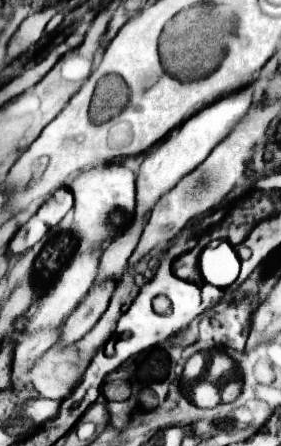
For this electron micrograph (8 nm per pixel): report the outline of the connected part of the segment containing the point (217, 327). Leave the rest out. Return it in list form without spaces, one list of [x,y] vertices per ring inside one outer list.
[[[247,301],[215,305],[211,313],[205,313],[199,323],[201,339],[213,339],[215,343],[233,351],[243,351],[249,335],[253,307]]]

